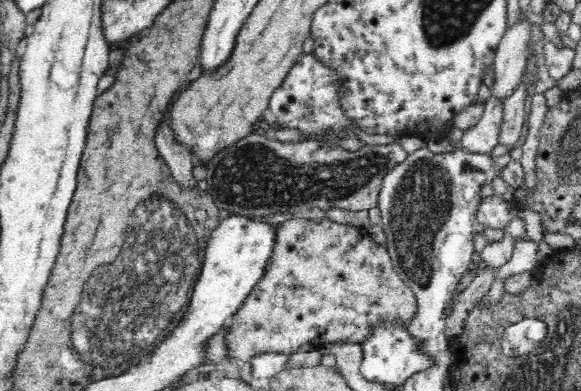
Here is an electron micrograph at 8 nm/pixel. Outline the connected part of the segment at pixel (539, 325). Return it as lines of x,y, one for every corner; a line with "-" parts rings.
523,317
501,332
501,347
509,357
525,355
547,336
547,322
538,317

